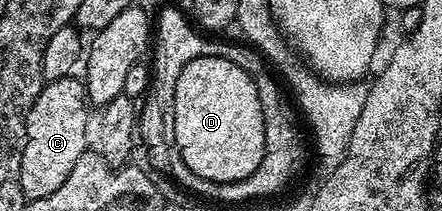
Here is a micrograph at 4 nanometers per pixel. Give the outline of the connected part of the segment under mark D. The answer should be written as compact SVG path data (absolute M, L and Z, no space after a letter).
M222 56L188 62L175 87L175 145L193 173L208 181L238 182L255 173L264 158L264 115L255 76Z

